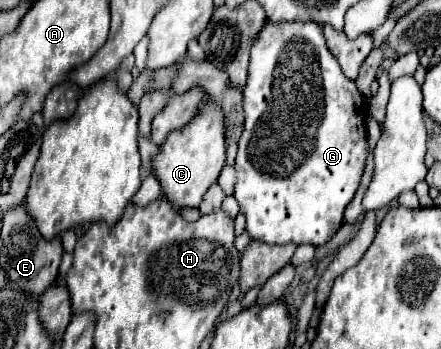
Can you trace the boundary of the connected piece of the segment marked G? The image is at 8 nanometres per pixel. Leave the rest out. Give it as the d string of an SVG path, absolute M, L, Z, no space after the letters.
M268 22L258 40L252 46L252 56L250 56L250 74L248 74L248 84L244 88L244 132L238 142L238 156L236 156L236 186L234 186L234 198L240 204L240 212L246 218L246 232L250 234L252 240L258 242L268 242L268 244L314 244L322 246L326 244L342 226L342 216L344 208L348 202L354 198L364 168L366 168L366 112L368 112L368 102L366 98L358 92L356 84L348 80L340 68L340 64L334 60L332 52L326 46L322 28L316 22L290 22L290 24L272 24Z

